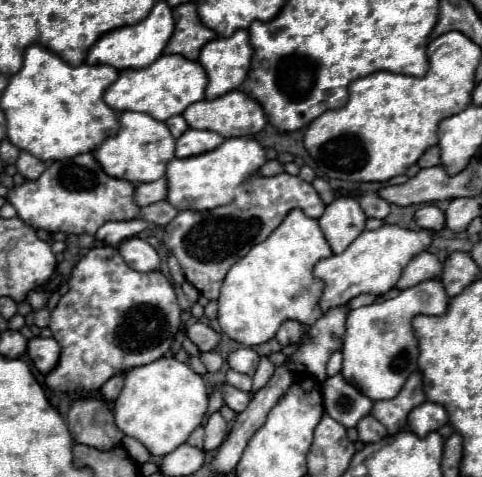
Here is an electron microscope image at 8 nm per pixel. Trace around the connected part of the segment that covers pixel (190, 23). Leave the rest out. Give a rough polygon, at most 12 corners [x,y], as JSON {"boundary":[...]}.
{"boundary":[[195,3],[175,7],[165,53],[199,59],[217,33],[201,23]]}

